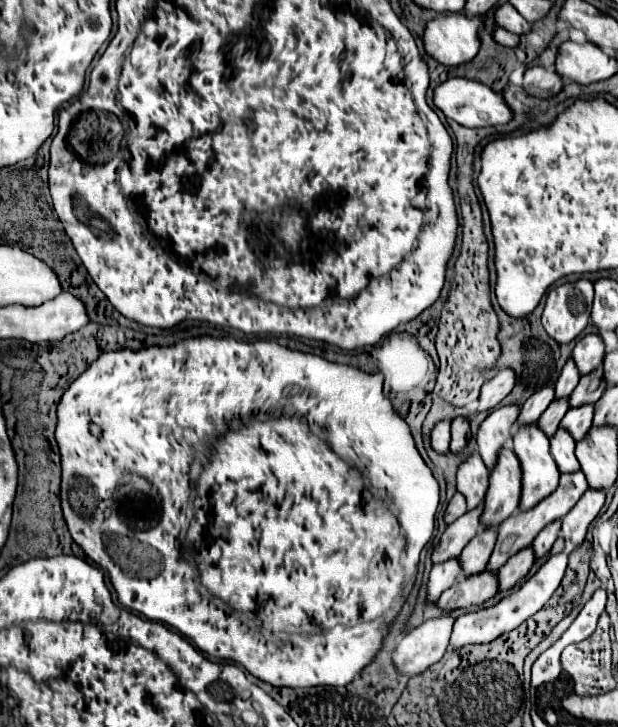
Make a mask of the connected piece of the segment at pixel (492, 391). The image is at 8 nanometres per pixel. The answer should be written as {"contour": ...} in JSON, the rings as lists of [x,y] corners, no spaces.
{"contour":[[[512,369],[498,371],[490,381],[486,381],[482,385],[478,411],[488,411],[488,409],[496,407],[512,391],[514,383],[516,383],[516,373]]]}

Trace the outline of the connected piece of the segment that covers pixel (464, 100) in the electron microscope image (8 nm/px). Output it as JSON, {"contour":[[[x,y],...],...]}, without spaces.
{"contour":[[[452,77],[452,79],[446,79],[444,83],[440,83],[434,89],[432,101],[448,119],[454,119],[456,123],[460,123],[464,127],[504,125],[504,123],[508,123],[512,119],[512,111],[504,103],[502,95],[494,93],[490,87],[486,87],[486,85],[478,83],[478,81],[464,79],[464,77]]]}

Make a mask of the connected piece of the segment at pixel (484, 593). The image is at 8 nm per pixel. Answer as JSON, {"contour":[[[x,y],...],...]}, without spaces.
{"contour":[[[478,573],[474,577],[460,577],[456,583],[442,593],[438,599],[438,609],[456,611],[482,605],[496,595],[496,573]]]}

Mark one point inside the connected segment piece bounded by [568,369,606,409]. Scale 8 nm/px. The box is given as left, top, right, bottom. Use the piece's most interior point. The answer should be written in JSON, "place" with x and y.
{"place":[582,395]}

